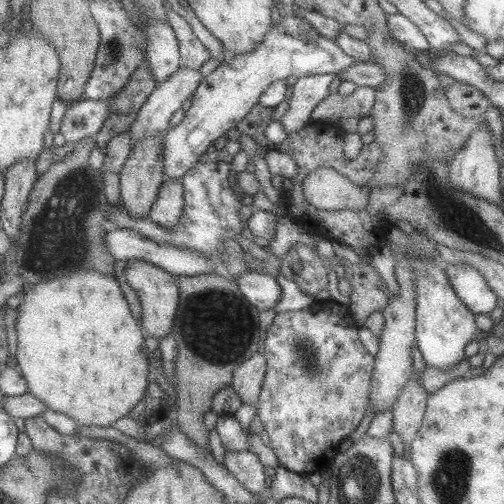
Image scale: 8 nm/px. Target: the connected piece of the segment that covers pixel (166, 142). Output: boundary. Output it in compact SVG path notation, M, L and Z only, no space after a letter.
M290 10L284 12L281 22L272 24L265 37L249 52L226 57L195 88L191 106L183 119L163 133L161 140L161 161L163 178L186 179L197 157L207 150L219 136L237 126L237 123L258 103L261 92L272 82L283 81L287 76L311 76L313 74L337 73L359 60L347 56L334 40L317 33L311 25Z

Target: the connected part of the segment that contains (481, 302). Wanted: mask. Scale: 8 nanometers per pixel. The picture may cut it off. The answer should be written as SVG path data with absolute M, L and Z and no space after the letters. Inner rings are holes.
M445 265L445 275L455 295L473 314L491 314L498 298L487 287L486 281L466 265Z

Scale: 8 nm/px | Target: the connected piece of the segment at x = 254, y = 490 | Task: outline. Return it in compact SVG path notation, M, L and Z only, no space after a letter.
M224 450L221 463L245 490L257 496L261 501L267 499L269 492L265 487L268 483L265 467L261 465L255 454L247 450L239 450L239 452Z

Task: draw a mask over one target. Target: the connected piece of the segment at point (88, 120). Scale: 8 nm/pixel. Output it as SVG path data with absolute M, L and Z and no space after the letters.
M113 95L101 100L79 98L69 103L59 132L67 144L73 144L83 136L94 136L99 132L103 121L109 116L109 102Z

